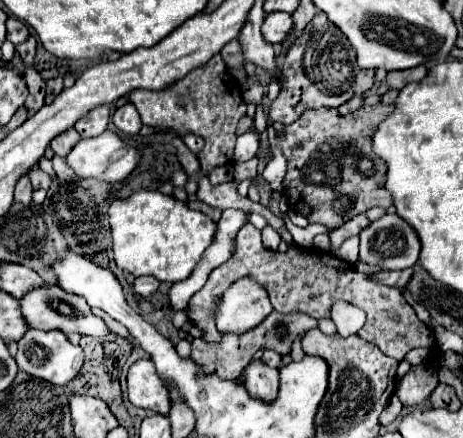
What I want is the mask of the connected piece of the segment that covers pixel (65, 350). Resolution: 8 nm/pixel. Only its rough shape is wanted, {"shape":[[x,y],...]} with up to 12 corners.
{"shape":[[29,329],[19,341],[21,371],[65,385],[83,349],[59,329]]}

